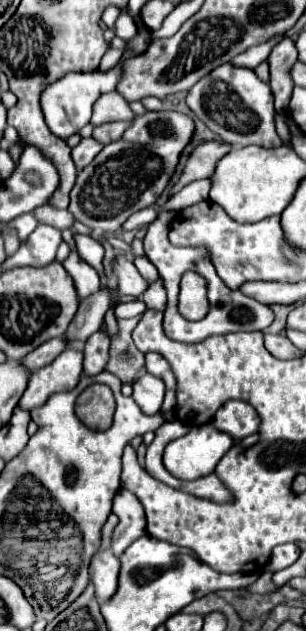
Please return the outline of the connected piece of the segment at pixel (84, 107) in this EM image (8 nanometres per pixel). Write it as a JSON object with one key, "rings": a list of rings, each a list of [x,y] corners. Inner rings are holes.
{"rings":[[[120,64],[114,66],[110,72],[88,72],[88,74],[66,74],[64,78],[60,78],[58,82],[50,84],[44,92],[42,92],[42,112],[46,118],[48,128],[58,136],[58,138],[68,138],[72,134],[76,134],[82,126],[86,126],[90,122],[90,114],[92,114],[92,106],[94,102],[104,94],[104,92],[112,92],[116,82],[118,82],[118,74],[120,74]]]}

